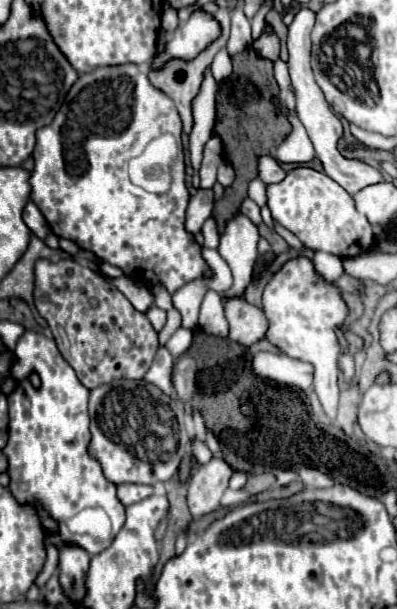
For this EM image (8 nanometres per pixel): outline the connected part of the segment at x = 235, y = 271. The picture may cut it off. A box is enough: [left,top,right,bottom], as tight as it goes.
[218,213,258,299]

